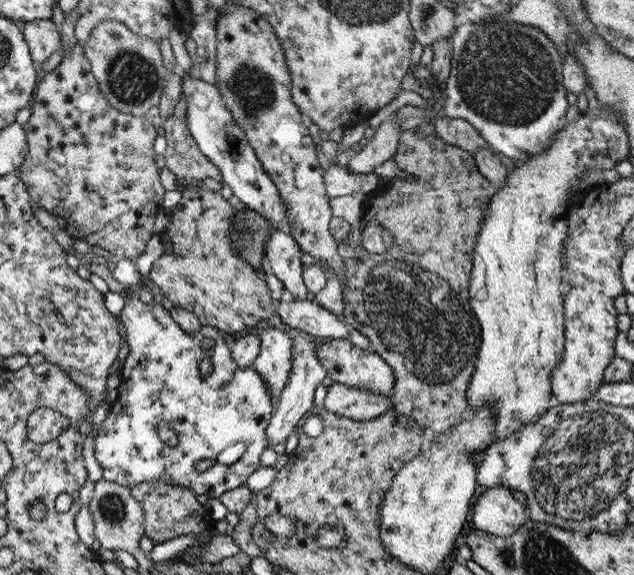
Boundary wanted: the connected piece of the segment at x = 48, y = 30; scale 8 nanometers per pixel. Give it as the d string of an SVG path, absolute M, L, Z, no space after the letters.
M42 19L24 22L22 35L27 43L32 61L42 63L61 47L60 35L52 20Z

